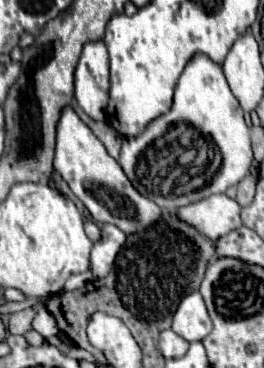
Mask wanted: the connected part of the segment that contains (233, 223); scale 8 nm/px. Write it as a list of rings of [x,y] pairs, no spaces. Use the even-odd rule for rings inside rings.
[[[213,194],[195,204],[187,204],[187,208],[175,210],[175,216],[191,224],[197,232],[203,232],[209,240],[217,240],[241,226],[239,210],[241,206],[227,194]]]

